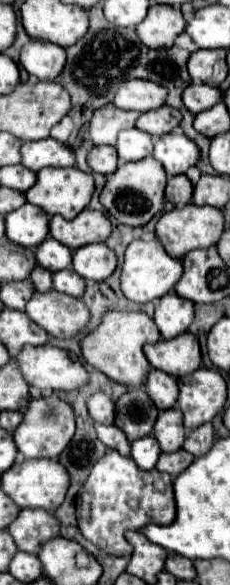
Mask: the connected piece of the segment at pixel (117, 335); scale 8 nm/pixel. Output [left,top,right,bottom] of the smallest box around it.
[83,310,161,386]

